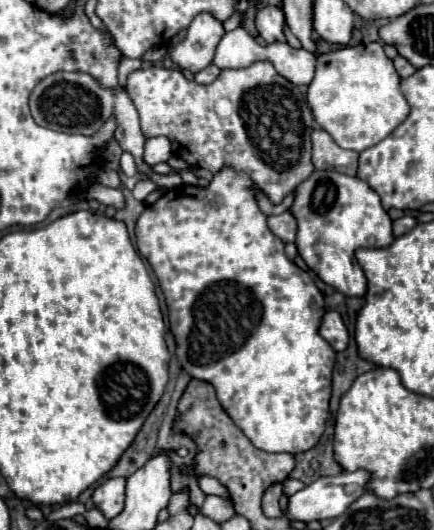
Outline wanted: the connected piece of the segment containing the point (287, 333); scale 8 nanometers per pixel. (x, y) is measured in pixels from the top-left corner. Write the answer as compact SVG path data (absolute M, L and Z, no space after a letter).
M223 168L219 174L215 174L215 178L211 180L211 184L207 188L183 184L173 190L167 190L155 204L147 206L145 212L139 216L137 226L135 226L137 248L139 248L139 254L143 258L147 258L147 262L151 264L151 268L159 280L159 286L165 294L165 302L169 308L169 320L171 320L171 332L175 334L175 340L177 340L177 358L179 358L181 366L193 378L211 382L215 386L215 392L217 392L217 398L219 398L223 410L227 410L229 418L243 430L243 434L247 434L247 438L259 450L299 454L299 452L311 450L319 442L319 438L325 430L325 422L329 416L331 372L335 366L335 350L327 344L327 340L323 340L319 336L319 322L325 314L321 290L315 286L313 278L305 270L301 270L297 264L293 264L285 256L283 242L269 230L267 216L259 210L253 188L255 188L253 182L243 172Z

